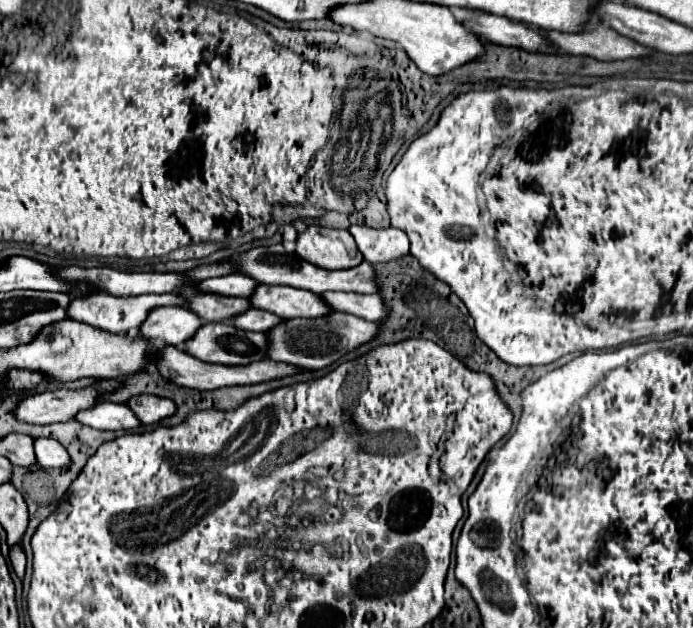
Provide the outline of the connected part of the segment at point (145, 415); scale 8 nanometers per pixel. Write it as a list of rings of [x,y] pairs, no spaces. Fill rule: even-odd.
[[[138,395],[134,399],[128,401],[128,407],[134,409],[134,413],[138,415],[138,419],[146,425],[150,423],[158,423],[166,417],[172,417],[176,413],[176,403],[170,399],[160,399],[154,395]]]

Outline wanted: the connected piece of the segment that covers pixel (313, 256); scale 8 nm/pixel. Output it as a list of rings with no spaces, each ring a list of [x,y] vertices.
[[[310,225],[296,239],[296,253],[322,269],[350,269],[360,265],[362,253],[358,251],[354,237],[342,229],[328,229]]]

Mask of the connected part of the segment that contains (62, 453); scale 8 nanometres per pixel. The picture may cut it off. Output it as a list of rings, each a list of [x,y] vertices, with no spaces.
[[[36,439],[34,443],[40,467],[68,467],[70,455],[56,439]]]

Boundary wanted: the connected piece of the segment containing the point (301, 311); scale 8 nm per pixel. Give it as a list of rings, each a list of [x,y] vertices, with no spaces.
[[[260,285],[256,293],[250,297],[250,303],[256,309],[266,309],[280,317],[306,317],[314,319],[314,315],[332,315],[330,307],[322,303],[320,295],[314,295],[306,289],[282,287],[282,285]]]

